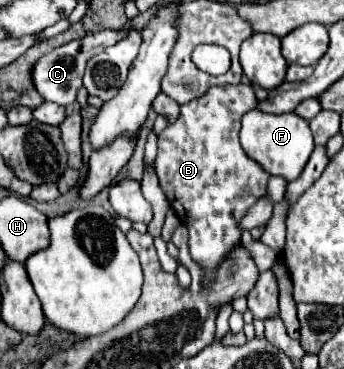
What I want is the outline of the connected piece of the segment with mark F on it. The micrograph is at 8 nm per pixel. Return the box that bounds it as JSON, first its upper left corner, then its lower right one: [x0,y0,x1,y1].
[240,110,314,180]

